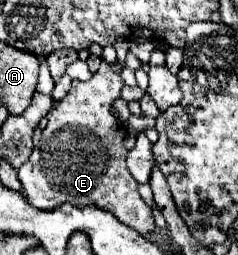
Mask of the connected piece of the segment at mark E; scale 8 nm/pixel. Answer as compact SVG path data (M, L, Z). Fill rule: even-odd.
M107 62L101 63L98 72L90 80L85 82L74 80L66 98L60 100L58 106L48 114L48 126L42 130L40 146L36 146L30 158L20 166L18 178L22 182L28 202L38 210L56 210L66 202L70 202L76 208L96 206L112 212L122 224L146 236L154 230L154 216L150 206L138 194L138 182L130 176L126 168L128 154L128 150L124 148L126 126L122 126L120 132L118 118L112 114L112 102L120 98L122 88L124 80L120 72L113 71ZM72 128L78 128L88 134L80 134L78 138L74 136ZM88 144L90 146L98 144L96 150L102 150L102 156L98 158L94 154L88 154L90 152ZM64 146L72 150L68 162L64 162L58 156L58 150ZM74 158L78 158L80 162L78 160L74 162Z

